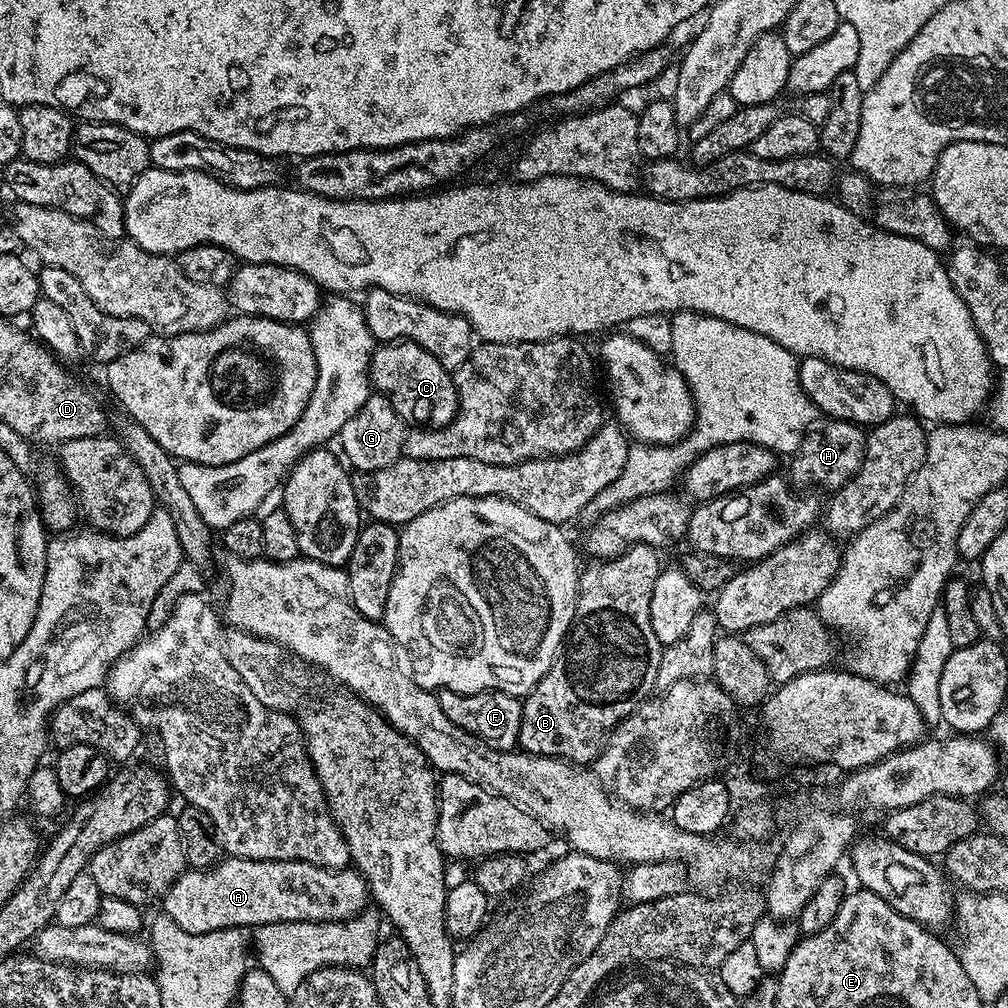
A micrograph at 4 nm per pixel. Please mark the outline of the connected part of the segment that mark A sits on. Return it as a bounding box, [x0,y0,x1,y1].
[162,856,370,934]

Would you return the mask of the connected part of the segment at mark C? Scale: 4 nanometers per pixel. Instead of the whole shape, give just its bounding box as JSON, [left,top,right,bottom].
[368,342,461,429]

